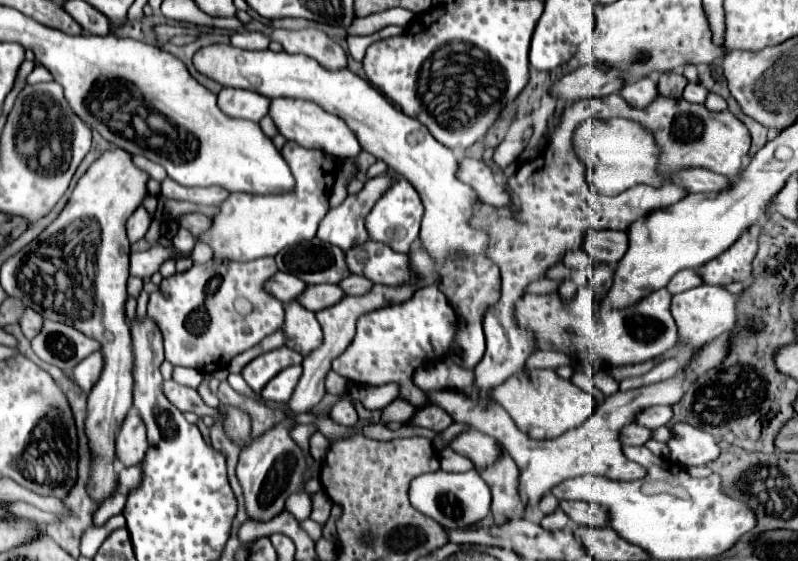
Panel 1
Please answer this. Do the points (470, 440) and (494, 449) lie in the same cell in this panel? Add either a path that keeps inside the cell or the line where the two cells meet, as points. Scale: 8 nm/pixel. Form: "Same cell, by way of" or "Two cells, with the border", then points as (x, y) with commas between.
Same cell, by way of (482, 445)

